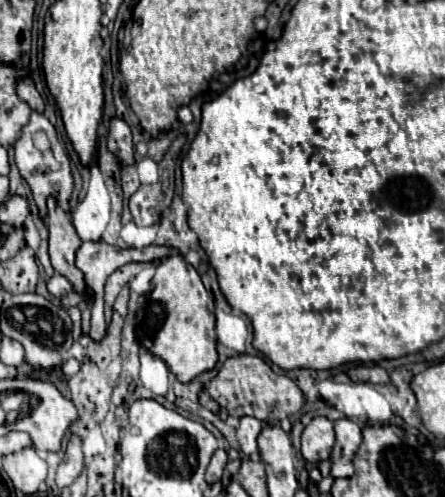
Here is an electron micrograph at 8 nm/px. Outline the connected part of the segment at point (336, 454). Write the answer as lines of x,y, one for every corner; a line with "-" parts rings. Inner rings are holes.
340,419
334,423
334,431
336,431
336,443
330,453
330,461
332,461
330,475
334,479
352,477
354,475
352,459
362,441
362,435
360,435
362,427
350,419

